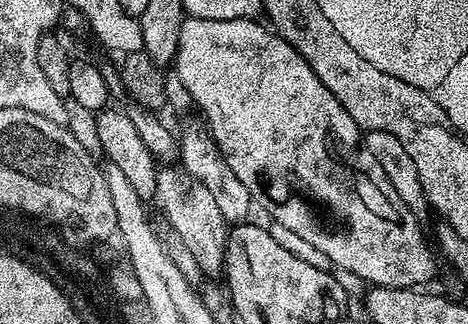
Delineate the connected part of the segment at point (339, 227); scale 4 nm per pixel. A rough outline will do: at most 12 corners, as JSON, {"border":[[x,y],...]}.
{"border":[[256,19],[175,78],[268,219],[365,284],[437,256],[337,92]]}

